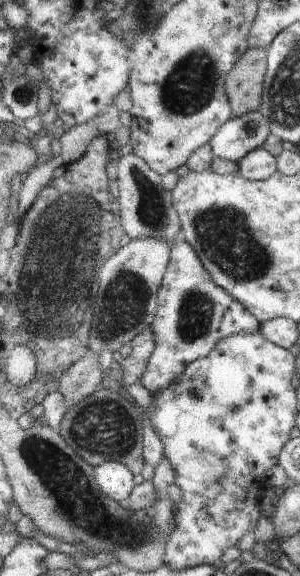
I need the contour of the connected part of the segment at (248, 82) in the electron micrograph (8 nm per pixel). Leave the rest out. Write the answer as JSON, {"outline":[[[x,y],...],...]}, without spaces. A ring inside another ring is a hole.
{"outline":[[[251,47],[229,75],[228,93],[235,116],[247,115],[262,108],[267,75],[268,49]]]}

